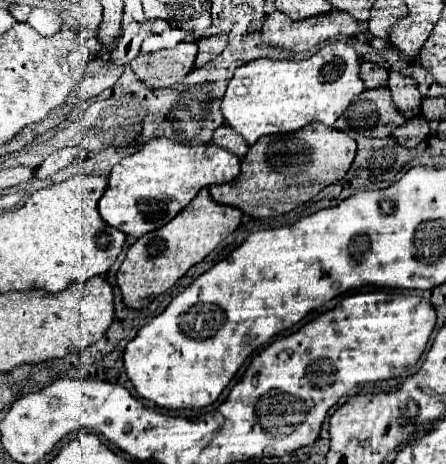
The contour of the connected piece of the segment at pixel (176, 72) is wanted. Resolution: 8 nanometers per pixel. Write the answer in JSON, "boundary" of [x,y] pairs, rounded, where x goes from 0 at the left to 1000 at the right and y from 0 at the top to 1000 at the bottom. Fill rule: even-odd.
{"boundary":[[[408,88],[381,110],[354,110],[354,114],[332,114],[332,119],[309,119],[291,140],[296,153],[323,170],[327,179],[345,179],[350,188],[386,188],[404,179],[435,144],[435,123],[439,123],[439,93],[430,88]]]}

